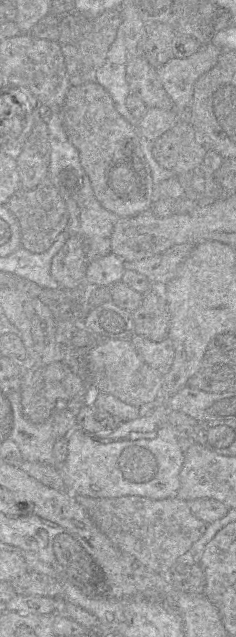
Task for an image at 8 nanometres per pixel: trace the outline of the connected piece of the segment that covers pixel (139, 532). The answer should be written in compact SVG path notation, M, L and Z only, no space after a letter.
M76 496L97 527L122 551L132 555L148 569L167 574L178 557L189 550L205 532L207 523L197 518L190 510L188 502L177 497L150 499L142 496L122 496L117 498L91 498Z

